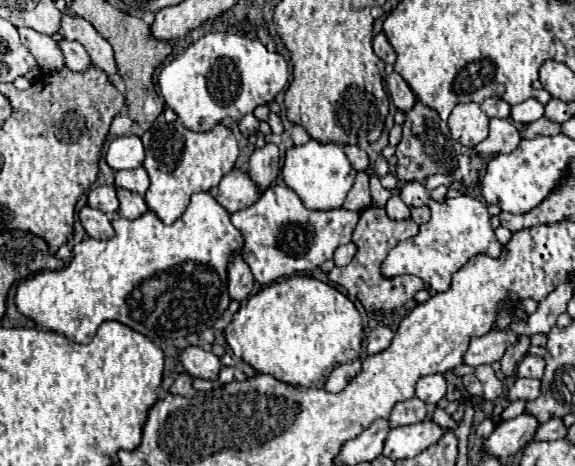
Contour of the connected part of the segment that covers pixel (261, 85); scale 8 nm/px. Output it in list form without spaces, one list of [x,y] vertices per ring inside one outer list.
[[[231,33],[201,37],[159,73],[159,89],[165,103],[189,131],[211,131],[223,119],[239,121],[243,115],[253,113],[255,107],[271,103],[287,81],[287,61],[279,53],[269,53],[259,39]]]

